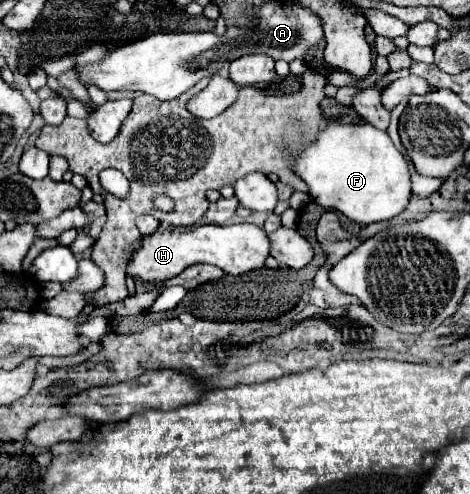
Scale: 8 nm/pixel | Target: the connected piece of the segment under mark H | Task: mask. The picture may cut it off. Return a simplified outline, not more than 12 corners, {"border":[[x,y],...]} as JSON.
{"border":[[254,224],[164,230],[142,238],[128,274],[148,284],[192,264],[239,276],[264,268]]}

